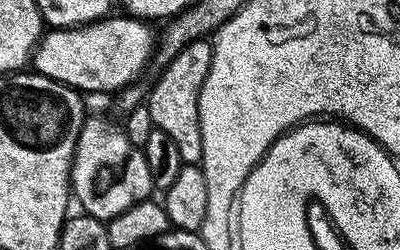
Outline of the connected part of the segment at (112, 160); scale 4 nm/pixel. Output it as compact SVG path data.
M87 118L78 131L78 140L74 146L74 159L70 163L70 189L73 198L83 212L103 221L109 221L124 209L130 209L140 201L151 198L154 191L152 173L148 173L148 161L143 148L132 145L125 136L123 128L116 125L113 127L106 119Z

